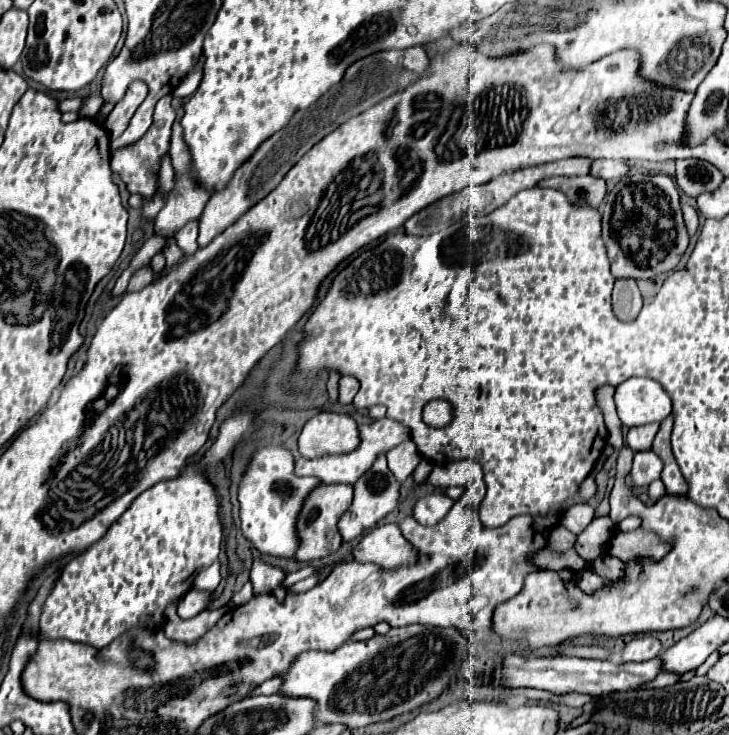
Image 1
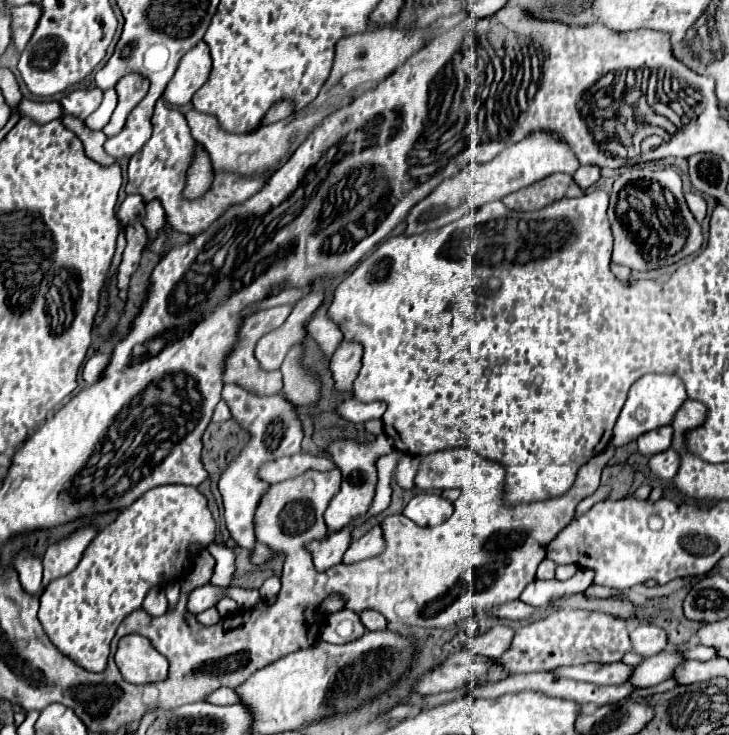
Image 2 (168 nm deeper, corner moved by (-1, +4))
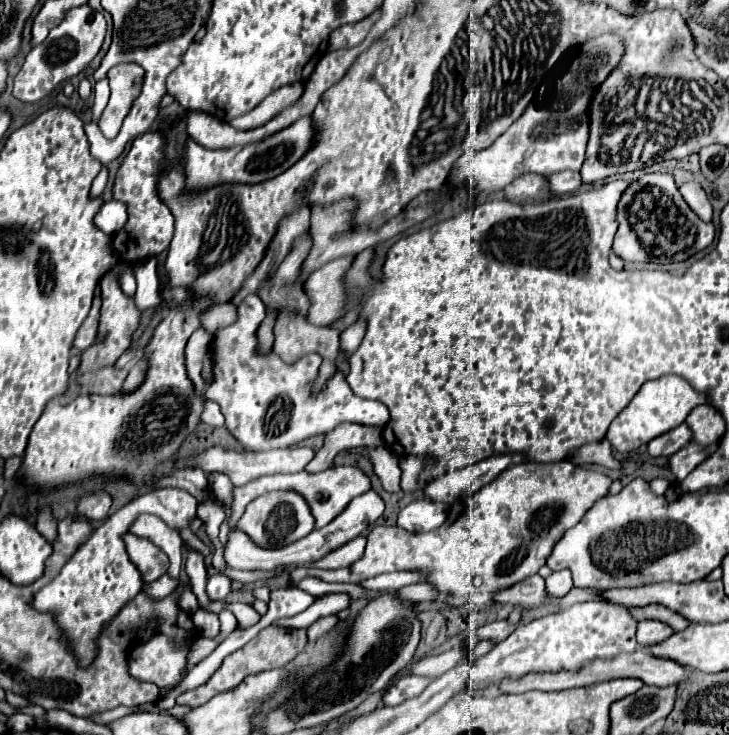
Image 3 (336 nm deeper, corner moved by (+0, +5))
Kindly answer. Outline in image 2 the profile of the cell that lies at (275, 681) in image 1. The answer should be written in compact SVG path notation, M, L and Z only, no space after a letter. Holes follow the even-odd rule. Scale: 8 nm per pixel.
M223 687L223 689L213 691L213 695L209 695L205 701L213 703L213 705L229 705L229 703L237 703L237 701L239 701L239 697L235 695L235 691L233 691L233 689Z

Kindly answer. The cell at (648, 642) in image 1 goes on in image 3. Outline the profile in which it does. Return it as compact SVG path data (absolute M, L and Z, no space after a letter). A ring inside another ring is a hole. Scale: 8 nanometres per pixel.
M642 620L642 622L638 622L636 638L638 638L638 644L640 646L654 646L654 644L664 642L672 634L674 634L674 630L668 624L664 624L664 622L658 622L658 620Z

